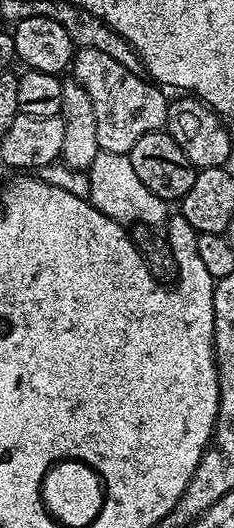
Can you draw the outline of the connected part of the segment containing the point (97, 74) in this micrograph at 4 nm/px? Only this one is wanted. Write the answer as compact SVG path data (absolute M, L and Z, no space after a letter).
M80 49L71 64L72 78L87 89L91 105L95 105L95 134L99 136L102 151L128 155L143 133L162 130L165 126L170 100L157 83L123 69L119 61L99 53L99 49Z

